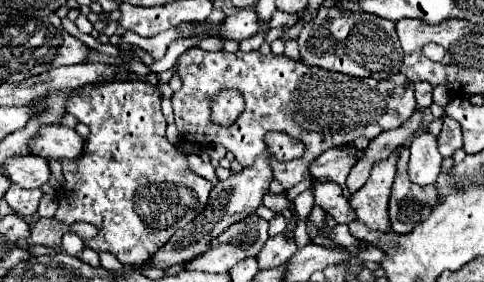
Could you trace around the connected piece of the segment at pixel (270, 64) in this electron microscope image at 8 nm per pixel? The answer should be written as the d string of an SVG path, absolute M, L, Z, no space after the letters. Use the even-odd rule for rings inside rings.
M200 48L186 50L176 66L182 88L174 92L172 106L182 140L200 146L220 144L232 152L242 166L252 164L256 156L266 150L264 134L270 130L294 132L294 136L306 140L306 156L302 156L302 160L274 164L274 180L278 180L284 190L312 178L308 164L314 156L326 152L326 148L352 142L360 136L376 138L380 132L398 128L416 110L414 82L404 74L376 82L374 78L354 78L322 72L320 68L306 68L300 60L290 60L286 56L262 56L260 52L204 52ZM218 88L238 88L244 94L246 112L232 126L216 126L210 120L208 102Z

